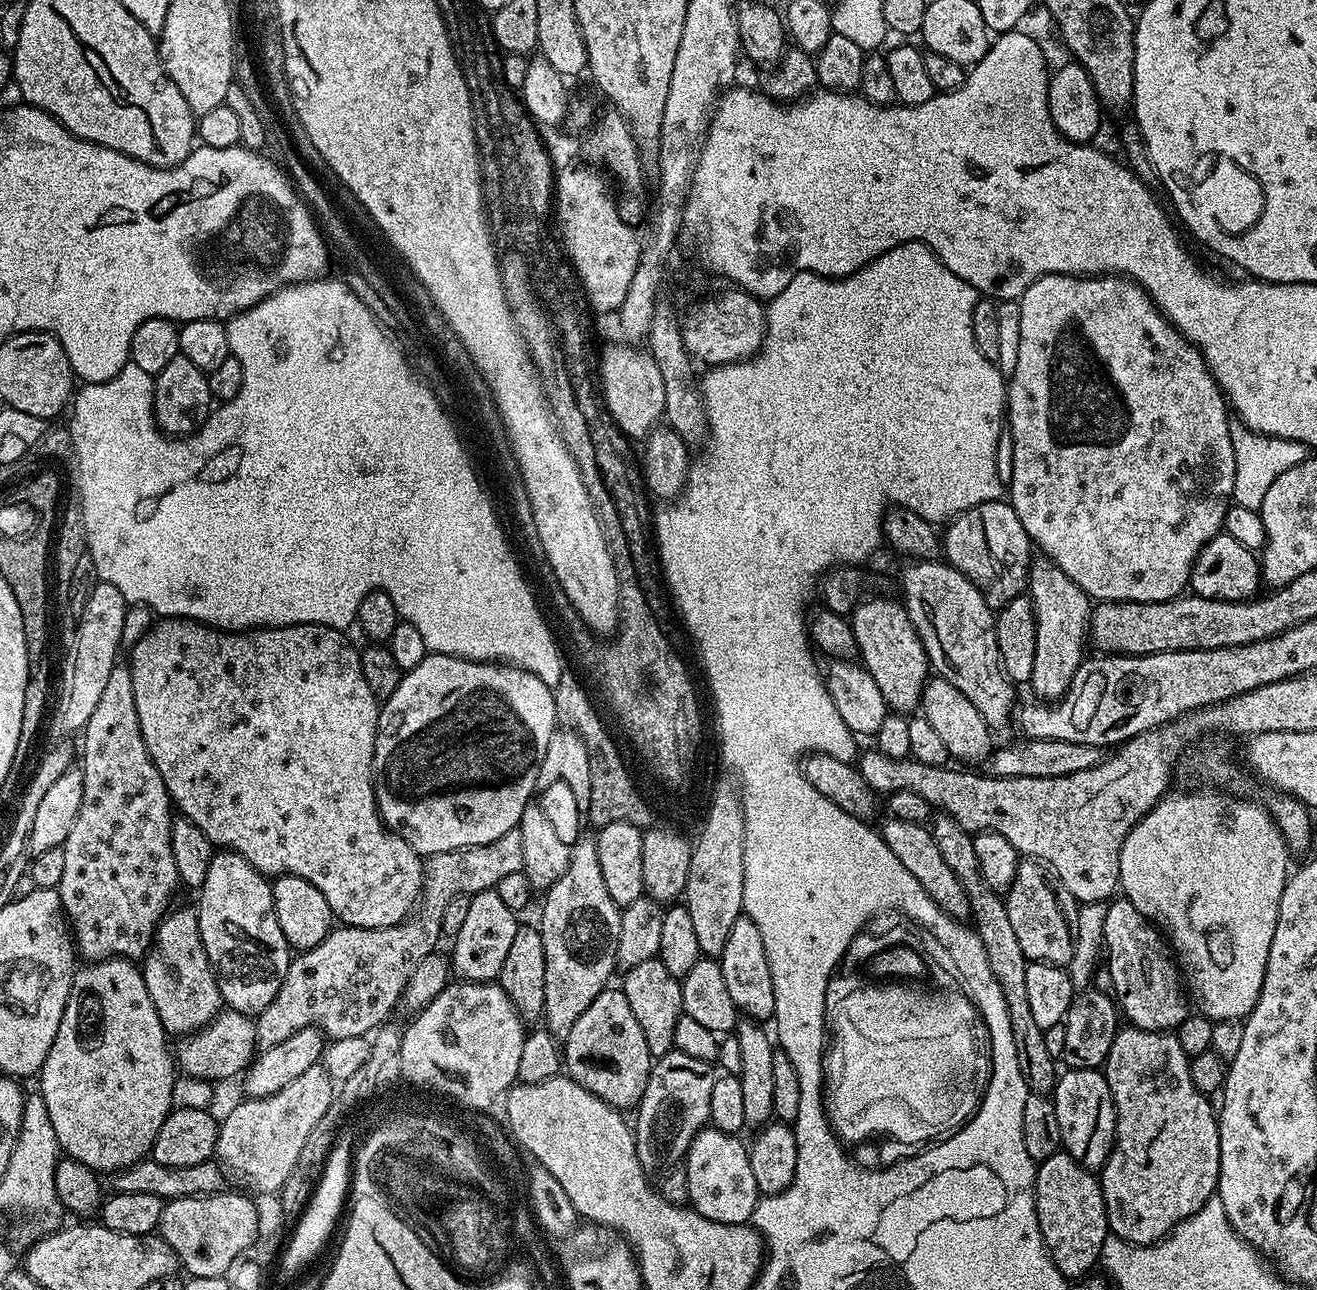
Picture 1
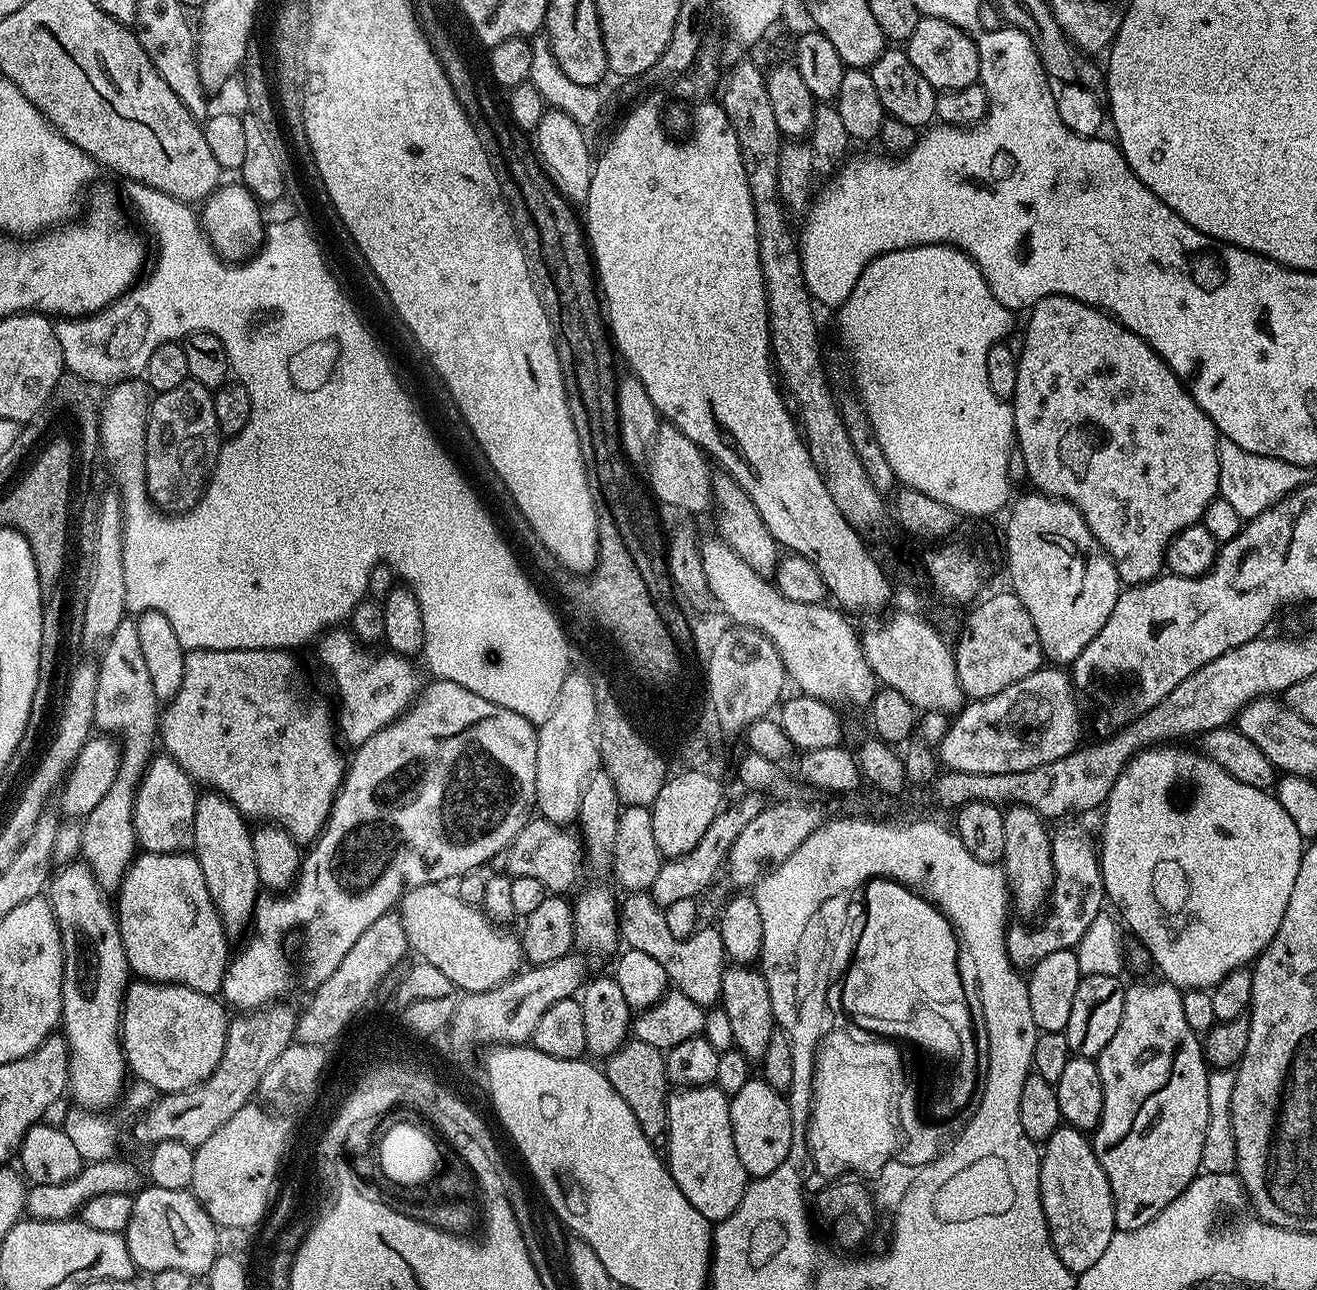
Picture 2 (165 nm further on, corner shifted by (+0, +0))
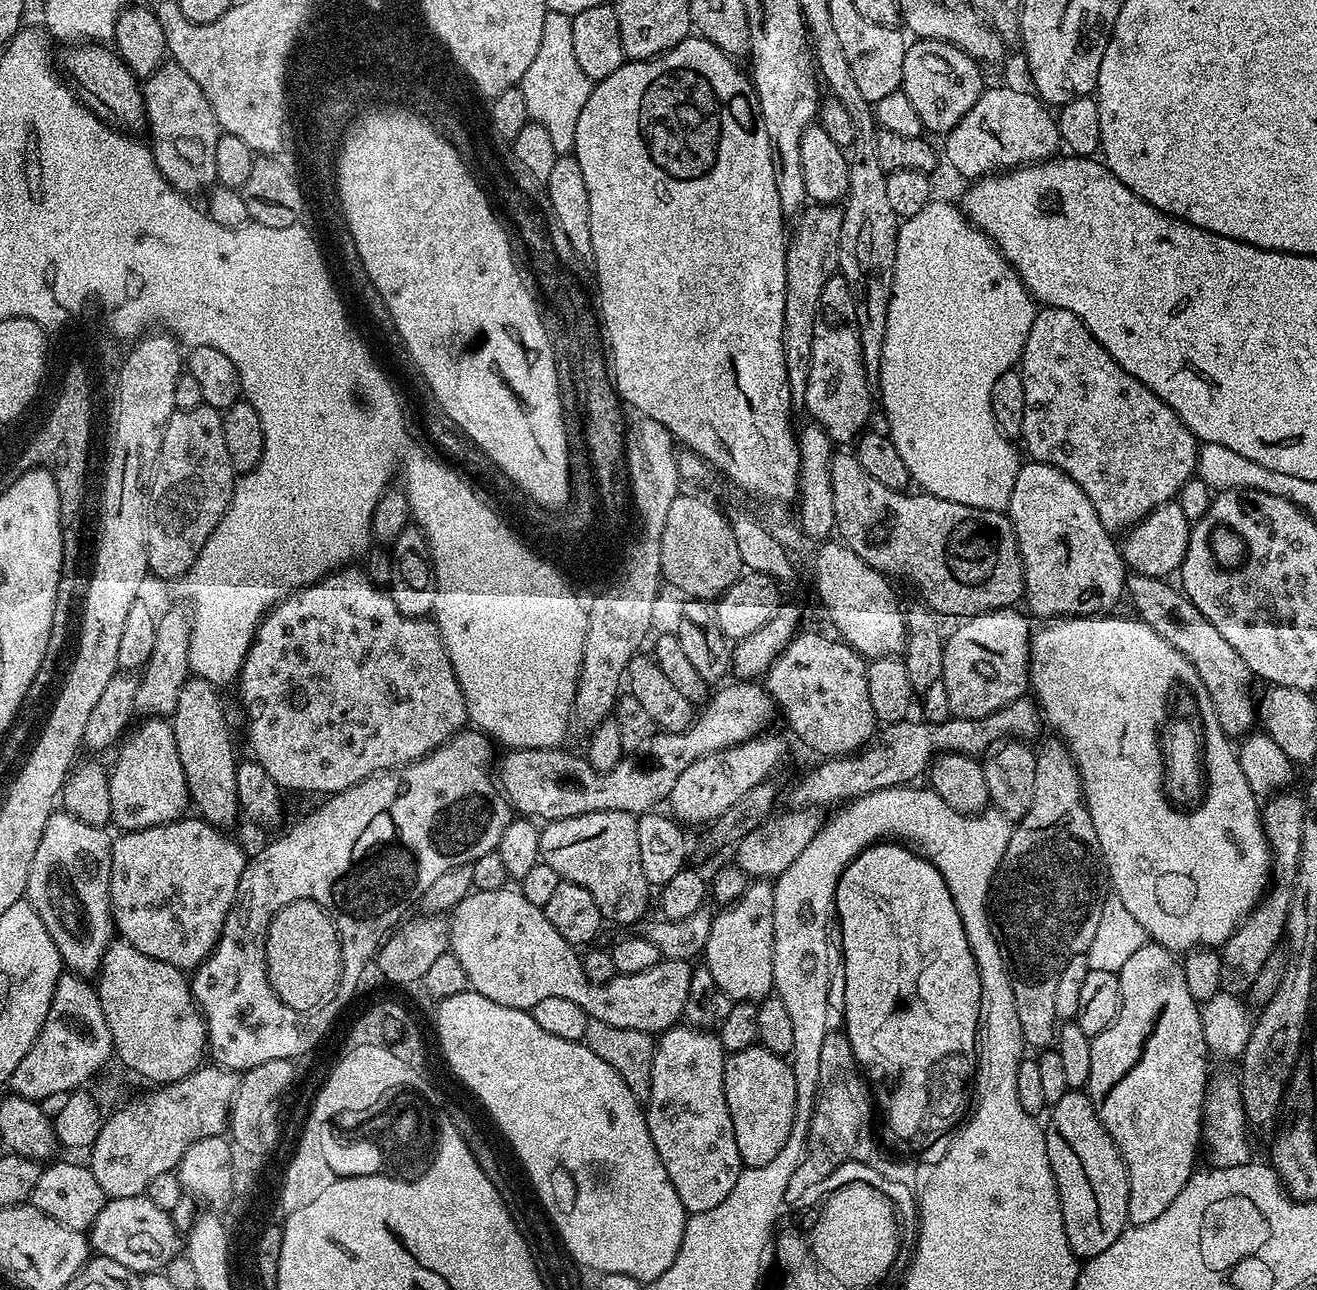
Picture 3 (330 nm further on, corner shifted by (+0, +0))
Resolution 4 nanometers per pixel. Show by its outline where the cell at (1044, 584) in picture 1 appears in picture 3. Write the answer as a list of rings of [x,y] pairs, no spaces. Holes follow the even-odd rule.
[[[1021,463],[1018,478],[1014,478],[1014,490],[1010,490],[1010,502],[1006,515],[1011,520],[1017,538],[1022,566],[1024,567],[1024,595],[1027,611],[1033,617],[1063,618],[1065,616],[1099,616],[1107,613],[1126,592],[1126,565],[1121,549],[1114,541],[1113,533],[1102,526],[1094,502],[1086,498],[1061,468],[1052,464]]]

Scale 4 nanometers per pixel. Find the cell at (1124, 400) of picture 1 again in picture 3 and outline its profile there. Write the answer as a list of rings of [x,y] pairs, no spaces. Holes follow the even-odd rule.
[[[1044,306],[1037,311],[1018,371],[1026,390],[1022,443],[1028,447],[1029,457],[1035,463],[1061,468],[1094,502],[1094,510],[1098,510],[1098,518],[1108,532],[1123,533],[1153,508],[1175,501],[1183,484],[1194,476],[1198,441],[1191,430],[1162,398],[1122,370],[1070,310]]]

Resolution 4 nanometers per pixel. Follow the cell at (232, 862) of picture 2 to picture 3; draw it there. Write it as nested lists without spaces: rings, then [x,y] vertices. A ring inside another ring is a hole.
[[[190,678],[184,683],[182,694],[178,694],[178,706],[172,711],[170,723],[174,730],[174,742],[178,746],[178,759],[182,762],[182,774],[186,774],[188,798],[193,809],[197,808],[199,819],[213,824],[221,830],[235,822],[241,815],[238,802],[238,782],[236,781],[236,766],[238,755],[232,749],[232,732],[228,729],[228,720],[224,717],[224,704],[220,701],[217,689],[210,682],[199,678]]]

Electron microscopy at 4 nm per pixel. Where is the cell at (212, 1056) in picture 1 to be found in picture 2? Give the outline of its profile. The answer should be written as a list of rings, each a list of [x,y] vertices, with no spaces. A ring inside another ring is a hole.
[[[137,979],[128,985],[121,1005],[120,1039],[129,1071],[137,1079],[150,1083],[157,1093],[184,1092],[201,1084],[213,1074],[225,1050],[230,1023],[227,1007],[211,993],[196,991],[184,984],[162,984]]]

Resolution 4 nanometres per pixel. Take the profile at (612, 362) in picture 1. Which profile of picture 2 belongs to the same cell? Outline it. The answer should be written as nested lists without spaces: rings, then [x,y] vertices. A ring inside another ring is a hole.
[[[671,426],[661,427],[654,445],[654,451],[647,457],[650,492],[661,505],[681,508],[684,512],[704,512],[713,507],[713,470],[708,469],[710,460],[686,434]]]

